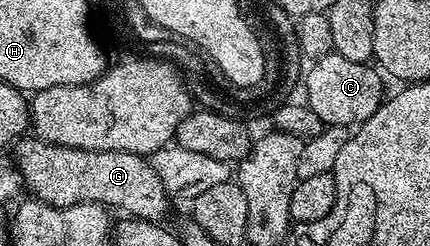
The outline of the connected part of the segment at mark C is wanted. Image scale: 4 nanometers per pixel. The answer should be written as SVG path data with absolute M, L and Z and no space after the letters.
M333 53L315 60L309 67L312 68L309 69L308 76L304 75L302 79L303 98L327 126L355 128L374 117L386 98L384 83L380 80L381 72L368 63L346 61L346 57Z

